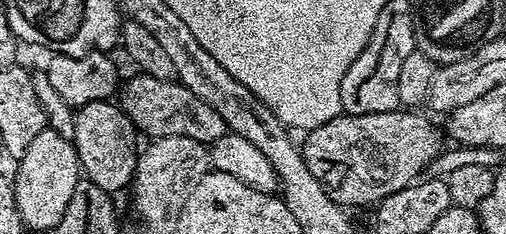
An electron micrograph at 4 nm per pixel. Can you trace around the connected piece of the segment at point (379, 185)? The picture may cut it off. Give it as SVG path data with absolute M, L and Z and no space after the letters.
M393 111L378 115L350 115L344 113L330 119L330 123L322 123L322 127L314 127L303 134L302 152L306 159L306 167L310 167L310 175L322 183L322 187L330 195L335 205L375 206L386 195L394 195L394 191L402 191L413 184L421 176L423 169L431 166L432 160L442 152L440 133L420 114L420 111Z

